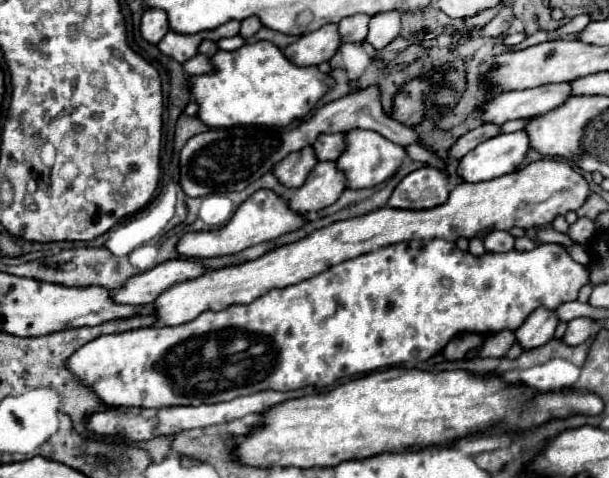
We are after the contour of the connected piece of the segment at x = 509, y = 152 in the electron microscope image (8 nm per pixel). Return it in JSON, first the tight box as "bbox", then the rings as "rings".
{"bbox":[457,131,529,183],"rings":[[[525,131],[491,137],[479,143],[459,161],[457,175],[469,183],[501,177],[519,167],[527,149],[529,149],[529,139]]]}

